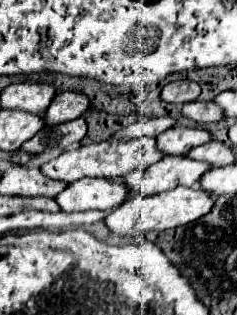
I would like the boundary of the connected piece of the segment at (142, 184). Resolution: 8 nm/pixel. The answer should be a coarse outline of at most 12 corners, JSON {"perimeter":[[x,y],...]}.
{"perimeter":[[163,156],[125,176],[133,194],[193,186],[207,162]]}

